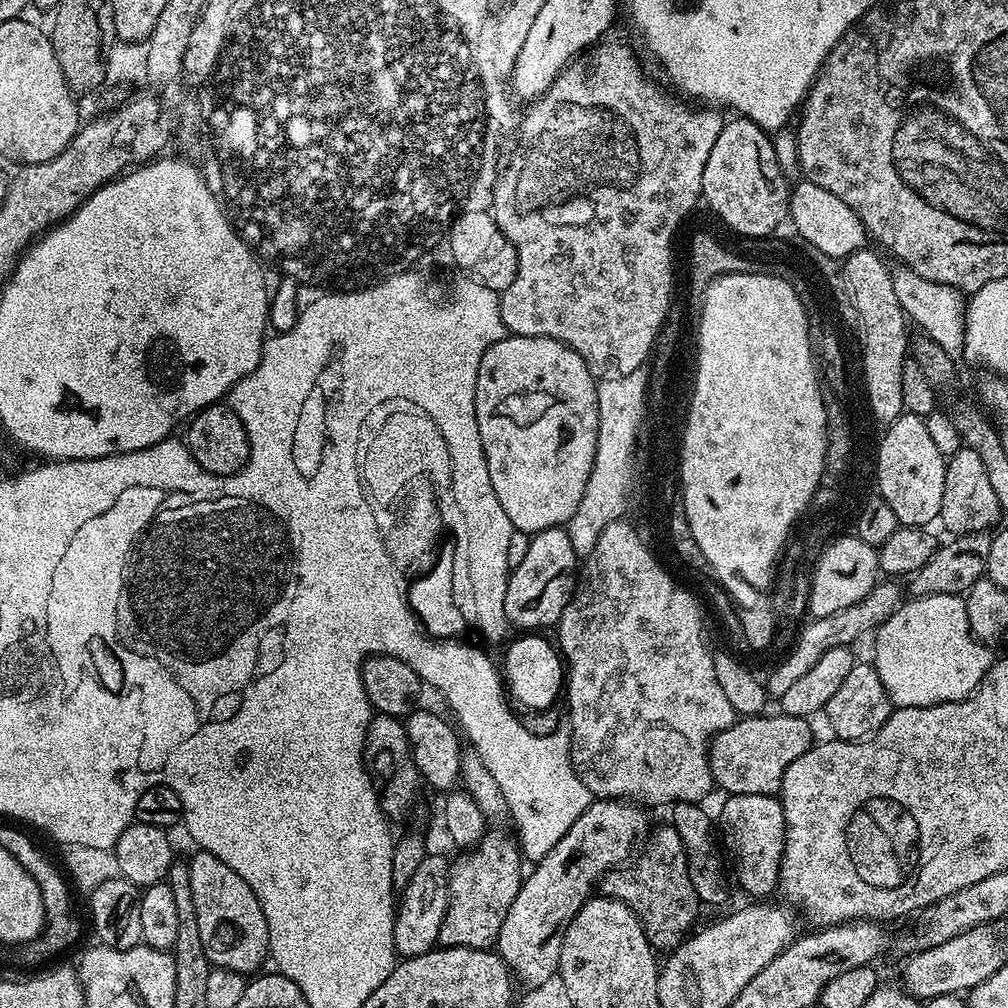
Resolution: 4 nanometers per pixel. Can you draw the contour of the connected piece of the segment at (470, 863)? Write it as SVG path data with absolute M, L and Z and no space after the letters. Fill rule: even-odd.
M488 830L475 848L467 849L457 860L451 861L448 869L448 909L442 922L439 943L445 948L487 948L491 949L496 943L502 930L502 921L506 919L506 910L510 910L510 902L520 889L522 871L522 853L520 845L504 830Z

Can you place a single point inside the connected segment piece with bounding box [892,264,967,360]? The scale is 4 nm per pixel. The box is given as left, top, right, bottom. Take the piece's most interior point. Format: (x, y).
(940, 311)

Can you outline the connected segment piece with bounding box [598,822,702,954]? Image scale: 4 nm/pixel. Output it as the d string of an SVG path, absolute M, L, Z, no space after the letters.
M664 822L655 832L656 829L647 841L648 849L644 853L641 851L627 866L620 866L609 872L601 879L598 888L611 900L630 906L632 913L642 922L644 933L648 935L653 949L657 953L668 954L684 943L693 931L692 923L702 911L702 905L690 884L686 852L678 831L672 828L671 823Z

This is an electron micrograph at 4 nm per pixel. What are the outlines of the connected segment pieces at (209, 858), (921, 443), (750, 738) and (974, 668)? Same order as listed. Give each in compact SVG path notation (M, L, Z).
M199 850L193 853L192 860L187 861L190 894L194 898L194 914L198 914L198 930L202 933L206 958L213 968L259 973L270 953L266 914L262 914L262 906L254 890L250 890L250 886L246 886L246 882L242 882L226 862L222 862L222 858L214 858L214 854Z
M905 412L889 426L879 437L877 462L874 465L874 484L880 487L879 499L886 501L890 510L894 510L894 518L905 528L923 528L939 521L942 510L942 490L946 490L946 458L936 449L930 438L928 421L925 417Z
M775 714L768 716L746 716L737 718L726 730L722 730L708 746L708 765L712 771L712 782L724 794L762 794L776 796L786 774L786 766L794 758L802 758L814 743L812 728L802 716Z
M930 594L909 601L901 603L900 609L874 632L874 667L886 694L901 708L934 706L971 696L991 670L994 655L989 645L973 638L963 595Z

